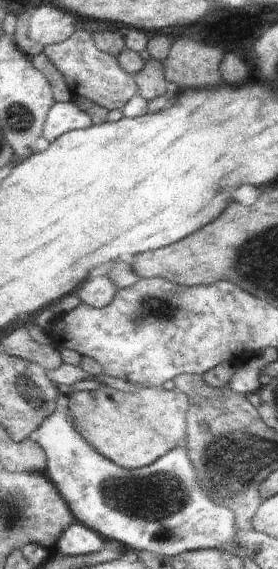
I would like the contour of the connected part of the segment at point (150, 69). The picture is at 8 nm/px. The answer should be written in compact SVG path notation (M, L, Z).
M149 59L145 61L144 67L133 75L138 86L138 93L147 101L156 96L179 93L180 87L177 83L169 82L163 74L164 61Z

